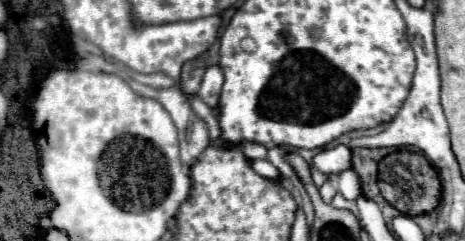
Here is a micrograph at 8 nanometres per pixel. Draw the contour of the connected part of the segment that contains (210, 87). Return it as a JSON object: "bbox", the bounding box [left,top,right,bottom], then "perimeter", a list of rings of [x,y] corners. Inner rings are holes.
{"bbox":[198,66,224,108],"perimeter":[[[210,66],[210,68],[206,68],[206,72],[204,72],[204,76],[202,76],[200,92],[198,92],[200,98],[202,98],[208,106],[214,108],[214,106],[218,104],[222,84],[224,84],[224,76],[222,76],[220,66]]]}

